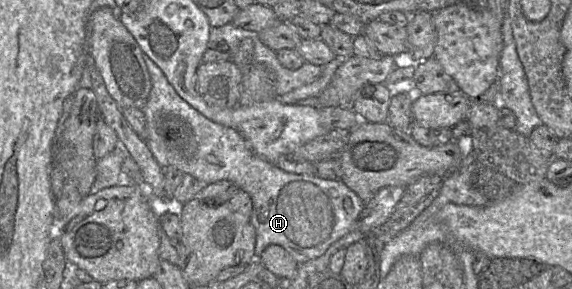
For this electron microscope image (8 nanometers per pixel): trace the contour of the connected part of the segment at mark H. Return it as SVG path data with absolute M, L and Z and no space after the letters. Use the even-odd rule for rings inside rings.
M143 53L143 59L152 83L148 101L142 109L147 121L147 146L164 170L174 166L184 174L194 176L204 185L228 180L249 194L253 203L250 222L256 231L256 259L269 245L280 245L301 265L322 256L334 242L352 229L363 211L365 203L344 182L322 179L317 175L289 173L258 156L238 131L208 119L182 99L169 83L163 71L145 53ZM167 115L178 116L191 125L198 141L198 150L194 156L185 157L168 145L166 138L161 134L161 119Z

